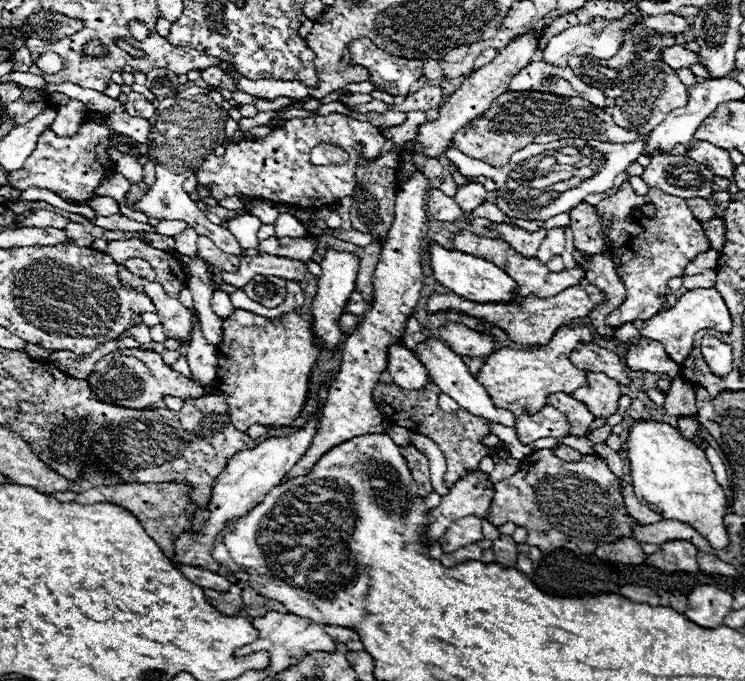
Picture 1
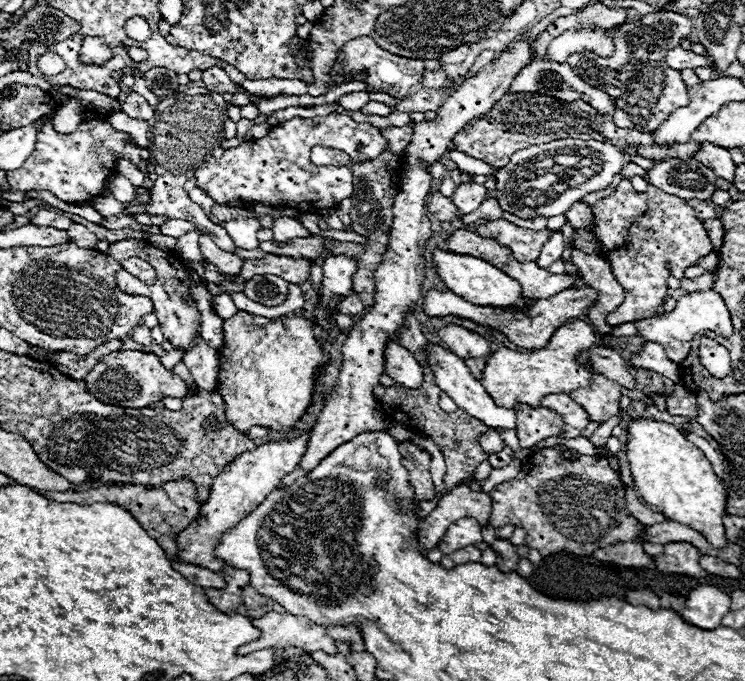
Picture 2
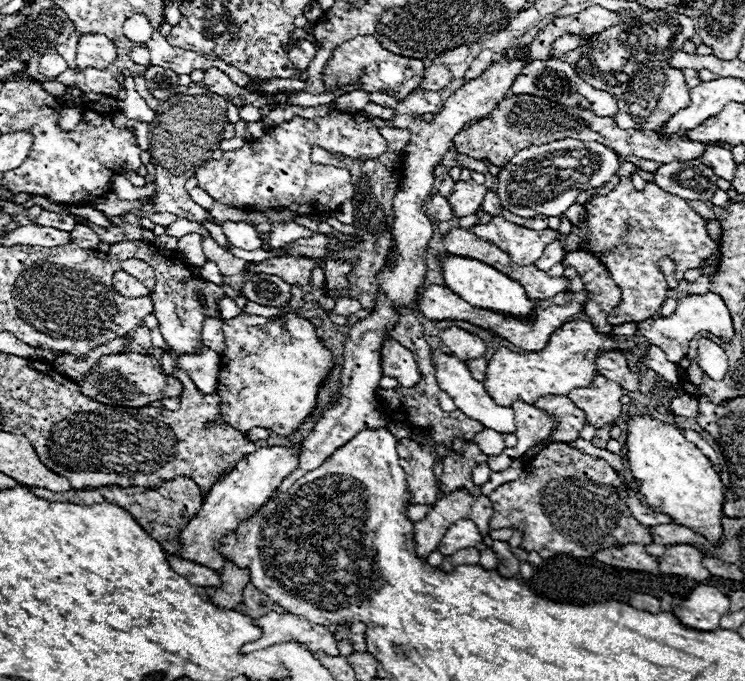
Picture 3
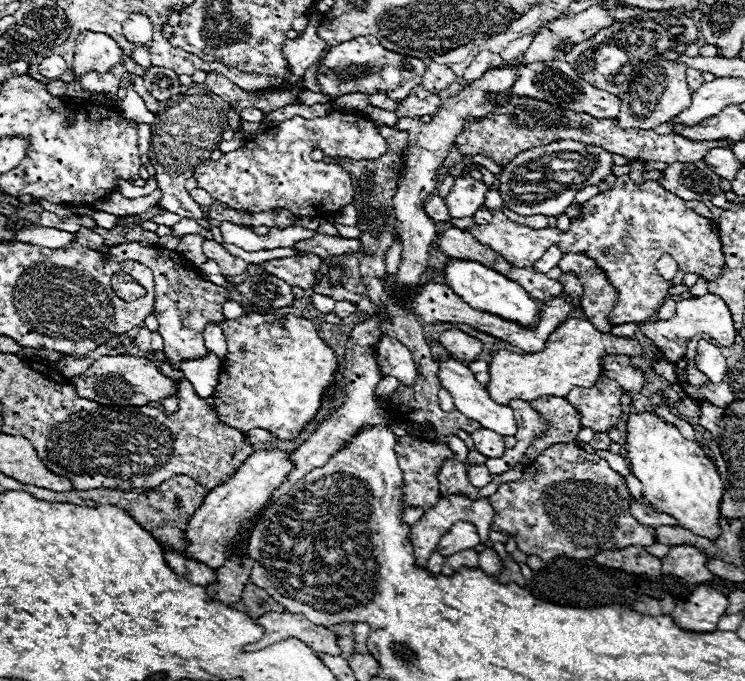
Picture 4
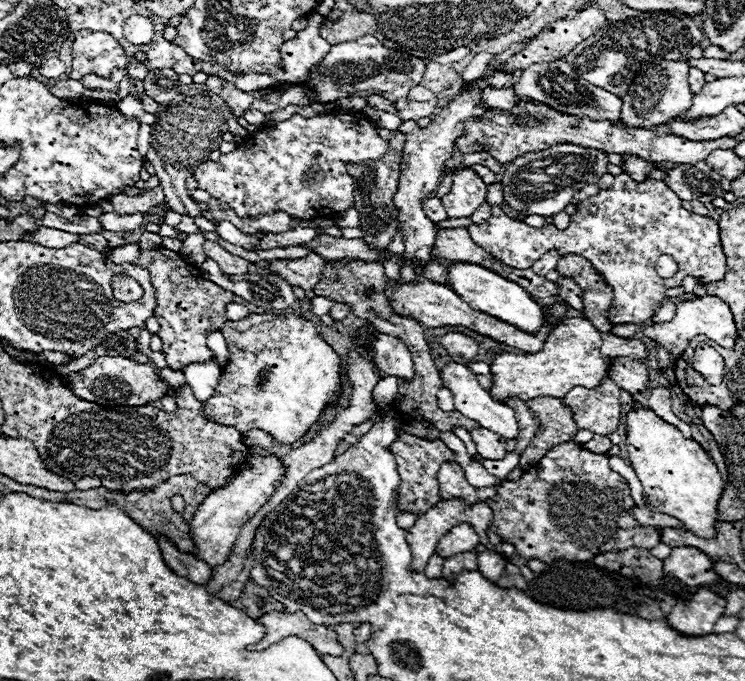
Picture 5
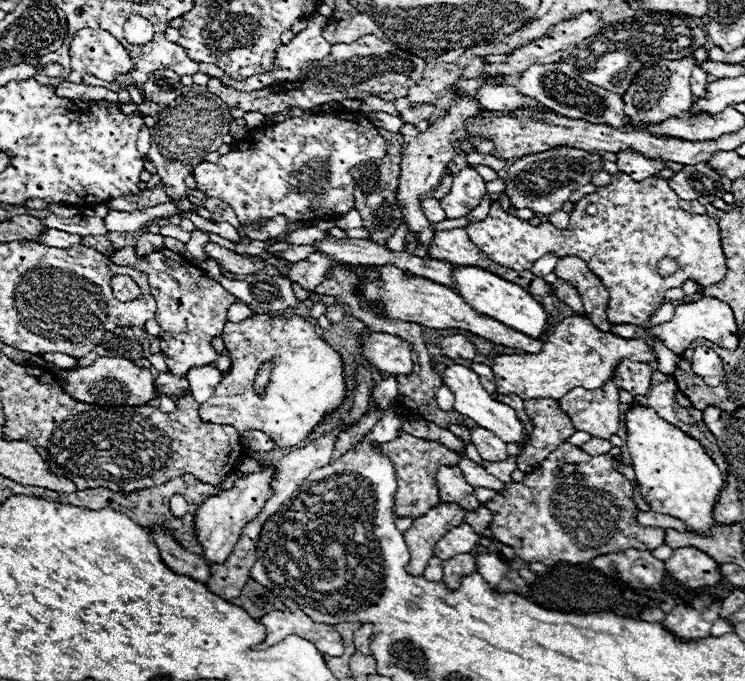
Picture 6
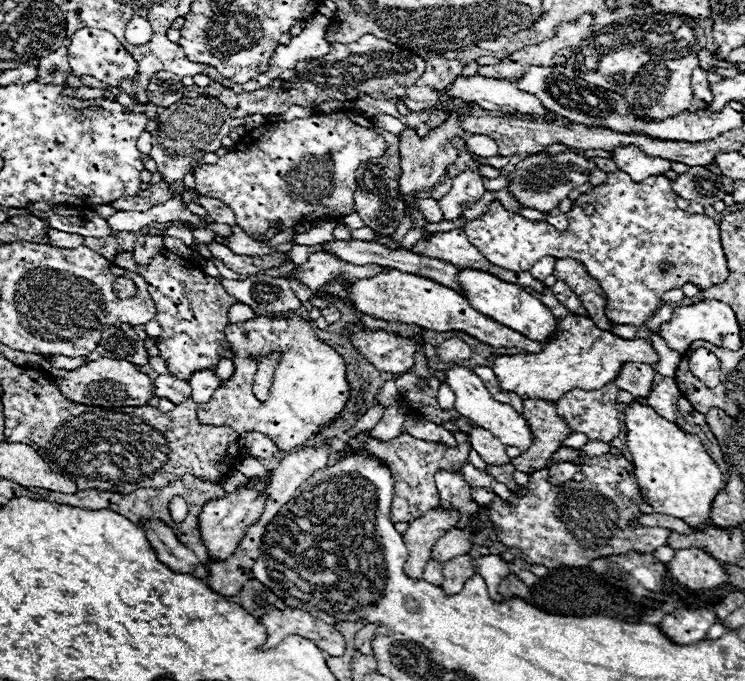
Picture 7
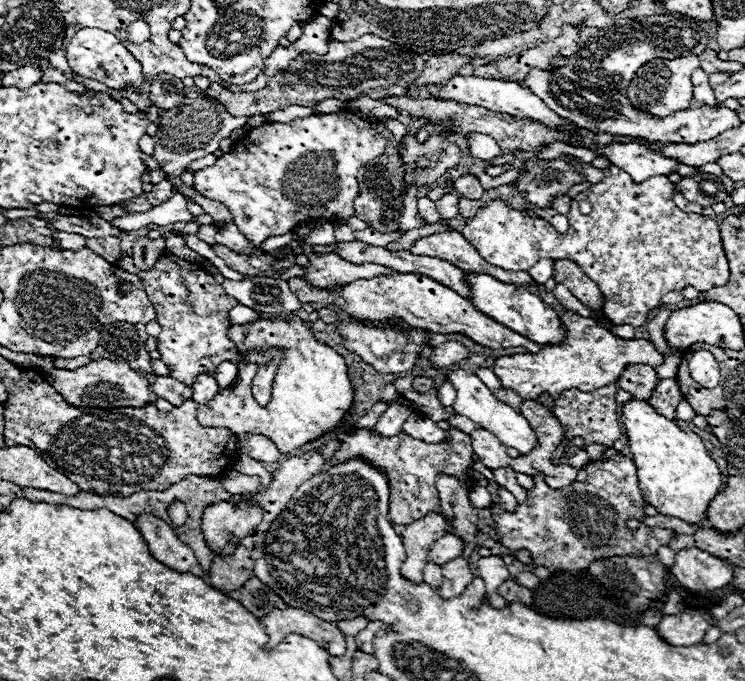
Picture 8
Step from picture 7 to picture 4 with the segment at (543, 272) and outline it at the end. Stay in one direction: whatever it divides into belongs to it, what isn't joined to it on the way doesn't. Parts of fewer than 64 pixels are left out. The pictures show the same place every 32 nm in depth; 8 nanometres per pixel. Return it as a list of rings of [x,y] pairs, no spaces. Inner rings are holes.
[[[550,246],[548,248],[548,252],[544,252],[544,256],[534,264],[534,268],[538,270],[538,272],[548,272],[550,268],[554,268],[558,262],[560,262],[560,258],[562,258],[564,254],[562,254],[562,250],[558,248],[558,246]]]

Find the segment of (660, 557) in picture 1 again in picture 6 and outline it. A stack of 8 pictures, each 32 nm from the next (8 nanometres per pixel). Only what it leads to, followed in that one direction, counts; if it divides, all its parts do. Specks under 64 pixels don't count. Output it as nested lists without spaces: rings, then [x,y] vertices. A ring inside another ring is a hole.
[[[676,548],[664,564],[670,576],[690,588],[708,588],[722,580],[718,562],[698,548]]]

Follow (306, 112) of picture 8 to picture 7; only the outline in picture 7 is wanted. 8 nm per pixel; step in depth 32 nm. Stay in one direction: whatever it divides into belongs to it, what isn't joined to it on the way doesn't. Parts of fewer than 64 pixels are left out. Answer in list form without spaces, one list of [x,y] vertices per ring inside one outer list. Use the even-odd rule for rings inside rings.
[[[294,106],[294,108],[288,108],[288,112],[286,114],[278,114],[278,116],[282,116],[282,120],[284,122],[288,122],[288,120],[294,120],[294,118],[306,118],[306,116],[312,116],[314,114],[314,110],[310,110],[310,108],[298,108],[298,106]]]

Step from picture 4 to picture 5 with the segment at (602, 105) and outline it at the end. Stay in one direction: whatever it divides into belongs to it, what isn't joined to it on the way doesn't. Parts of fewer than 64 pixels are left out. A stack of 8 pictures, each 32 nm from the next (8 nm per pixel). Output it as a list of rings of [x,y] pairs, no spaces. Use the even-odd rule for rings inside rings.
[[[556,60],[556,62],[542,62],[542,64],[532,64],[524,70],[518,72],[518,78],[512,86],[516,94],[544,102],[560,112],[574,114],[574,116],[588,116],[594,120],[610,120],[614,124],[620,124],[620,108],[622,100],[616,94],[610,94],[602,88],[592,86],[590,82],[582,80],[568,62]]]

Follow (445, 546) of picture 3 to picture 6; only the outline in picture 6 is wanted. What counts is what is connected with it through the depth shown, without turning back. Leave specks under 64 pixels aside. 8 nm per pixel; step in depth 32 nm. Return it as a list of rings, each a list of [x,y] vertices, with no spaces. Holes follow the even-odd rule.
[[[460,524],[438,540],[438,544],[434,548],[434,556],[442,558],[442,560],[448,560],[456,554],[472,552],[476,544],[478,544],[478,534],[472,530],[472,526],[470,524]]]

